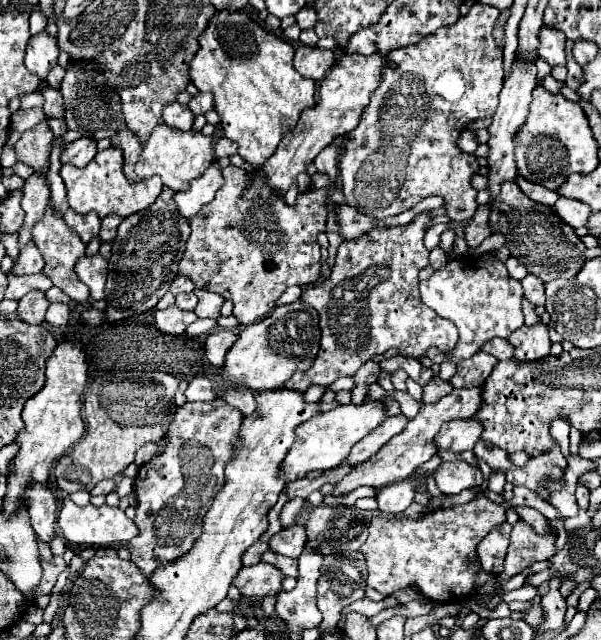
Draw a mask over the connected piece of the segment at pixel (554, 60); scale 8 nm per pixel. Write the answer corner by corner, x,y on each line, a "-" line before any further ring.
542,25
542,31
538,37
540,37
538,55
544,57
552,67
554,65
566,65
566,53
564,53
566,35
562,35
562,31
558,31
558,29

